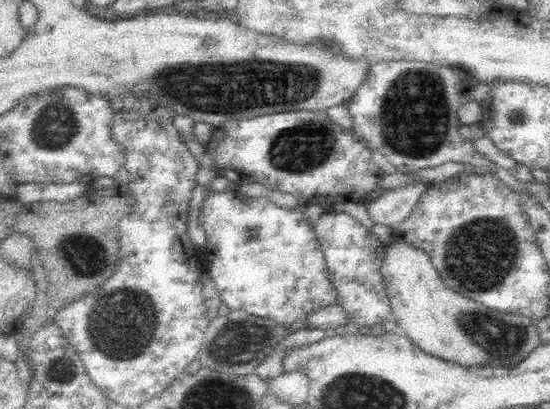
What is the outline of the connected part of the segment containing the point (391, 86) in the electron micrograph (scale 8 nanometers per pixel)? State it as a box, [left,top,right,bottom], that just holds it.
[346,60,500,175]

